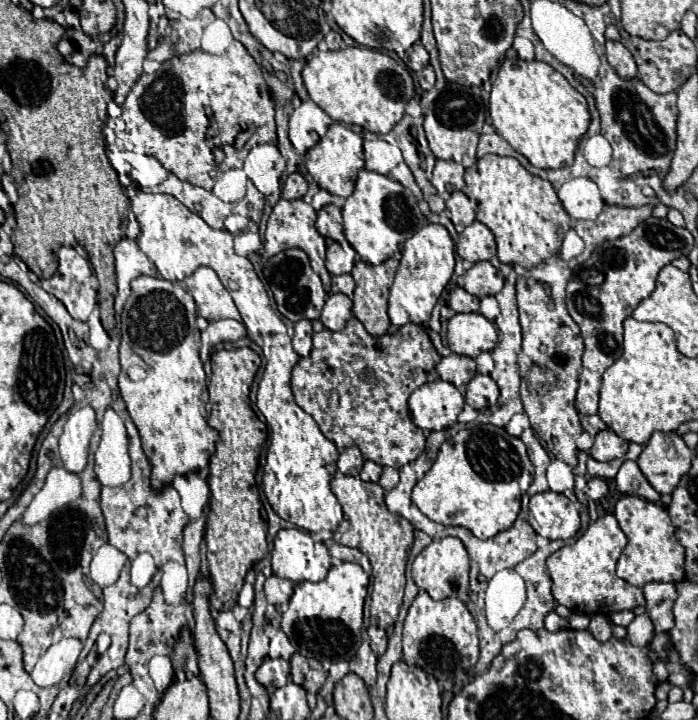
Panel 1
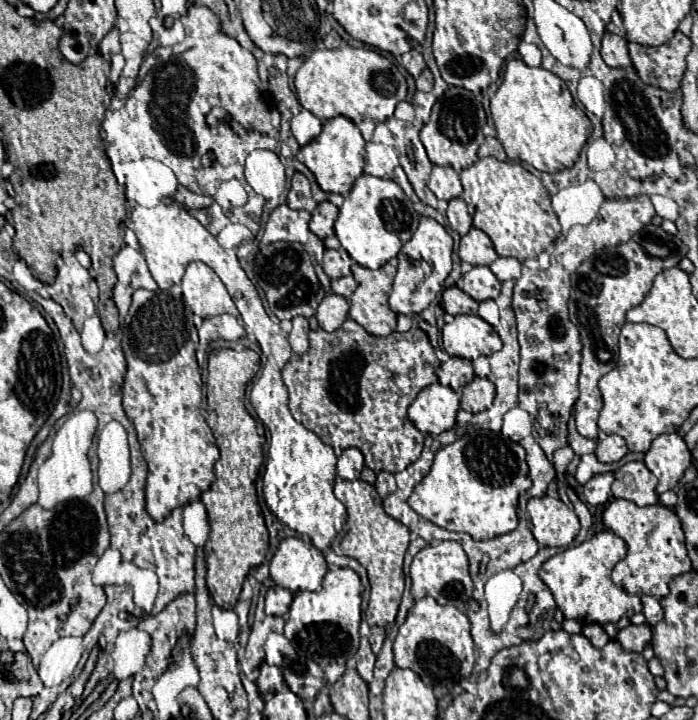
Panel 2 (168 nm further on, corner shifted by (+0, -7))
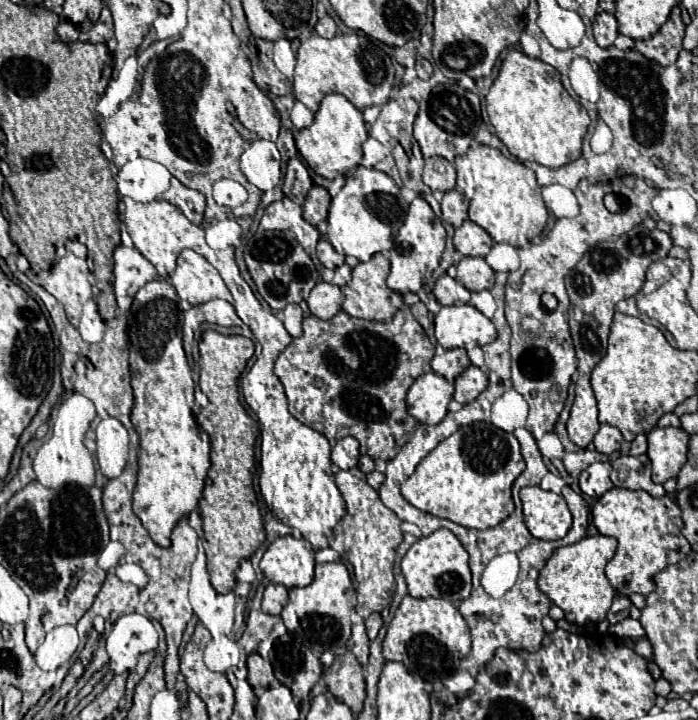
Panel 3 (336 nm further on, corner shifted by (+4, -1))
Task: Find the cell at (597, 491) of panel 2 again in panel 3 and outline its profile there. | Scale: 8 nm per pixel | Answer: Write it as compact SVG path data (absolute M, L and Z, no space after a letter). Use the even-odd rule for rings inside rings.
M594 463L586 471L582 471L578 479L582 493L590 497L602 497L606 491L610 491L614 487L614 483L610 481L610 471L610 463Z

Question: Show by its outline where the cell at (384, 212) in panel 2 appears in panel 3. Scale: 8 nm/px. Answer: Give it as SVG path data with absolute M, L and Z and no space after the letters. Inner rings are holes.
M358 165L348 173L342 191L332 197L328 209L328 241L338 253L352 255L358 261L368 261L374 253L388 251L392 247L394 235L402 221L406 219L408 203L400 195L400 187L392 177L378 169L368 169Z

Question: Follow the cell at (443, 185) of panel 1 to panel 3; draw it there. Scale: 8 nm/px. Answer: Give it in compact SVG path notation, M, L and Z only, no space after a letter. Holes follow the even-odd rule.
M444 157L426 159L422 177L432 191L450 191L456 185L456 169Z

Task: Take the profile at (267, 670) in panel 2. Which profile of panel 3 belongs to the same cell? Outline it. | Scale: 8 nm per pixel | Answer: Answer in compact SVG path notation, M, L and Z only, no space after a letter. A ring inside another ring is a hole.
M258 653L248 655L248 683L256 687L256 683L260 683L260 679L268 679L268 675L274 675L272 665L264 661Z

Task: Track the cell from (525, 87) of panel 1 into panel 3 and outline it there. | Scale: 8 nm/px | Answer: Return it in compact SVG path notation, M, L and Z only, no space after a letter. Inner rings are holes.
M510 51L506 59L502 61L500 73L486 95L486 109L488 109L488 117L490 117L490 123L494 125L498 139L520 161L536 161L548 169L558 169L580 157L582 139L588 131L590 117L588 117L588 111L576 99L572 99L568 91L562 87L560 73L552 65L540 59L532 59L524 55L522 51Z

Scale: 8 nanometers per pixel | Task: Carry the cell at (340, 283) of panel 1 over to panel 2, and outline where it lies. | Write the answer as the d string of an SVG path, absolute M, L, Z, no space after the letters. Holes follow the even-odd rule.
M350 275L350 277L342 277L342 279L332 281L332 291L334 291L336 295L346 297L346 299L350 299L350 295L354 293L354 289L356 289L356 281L354 281L352 275Z

